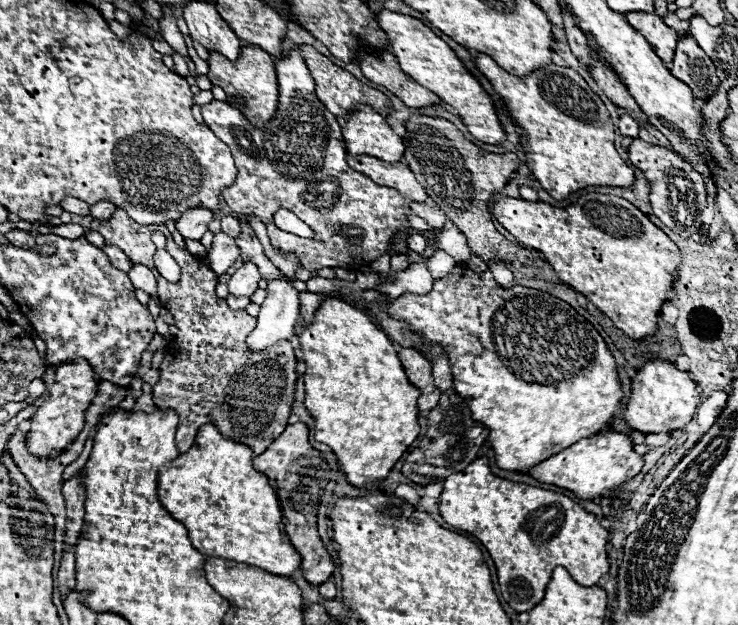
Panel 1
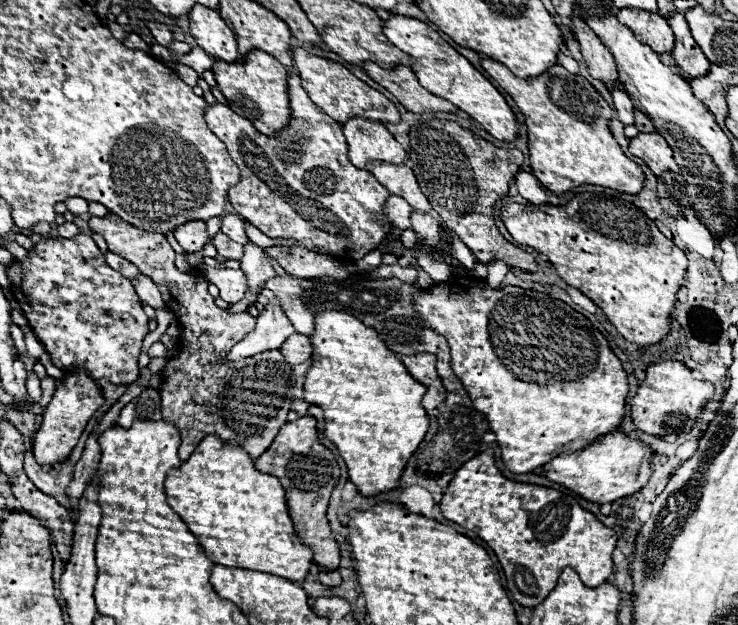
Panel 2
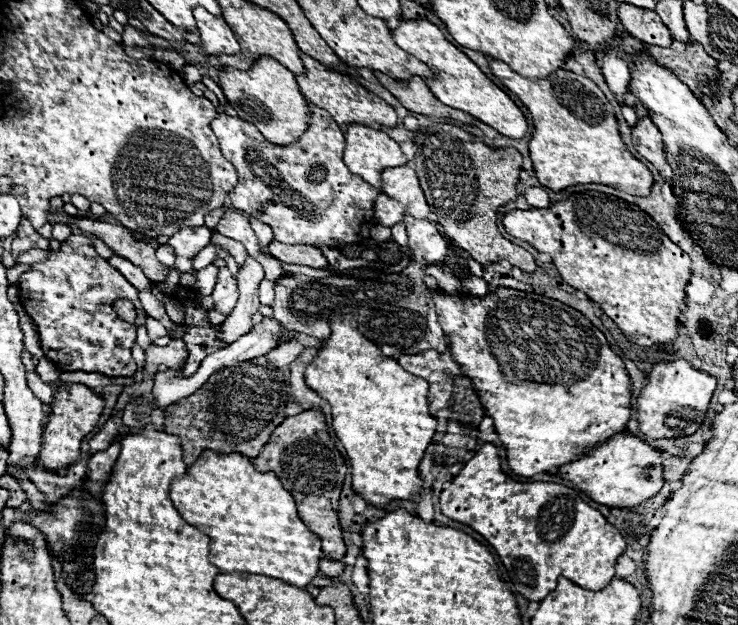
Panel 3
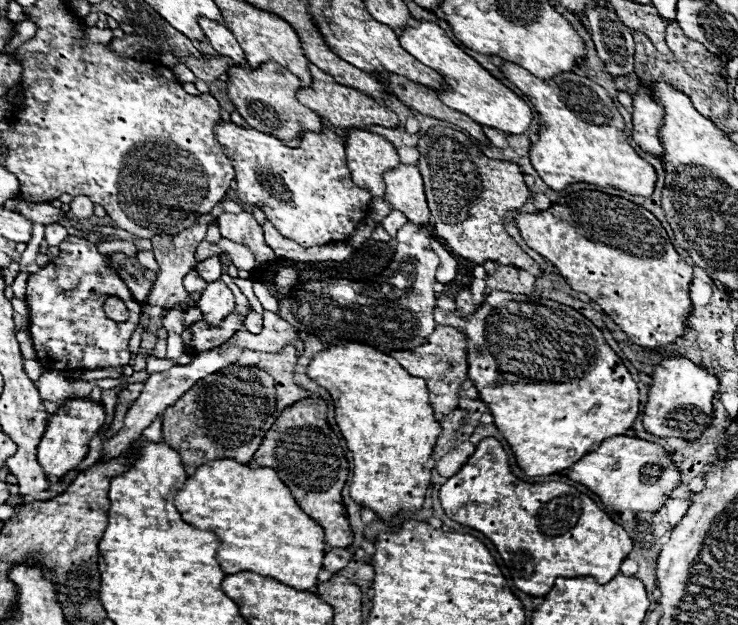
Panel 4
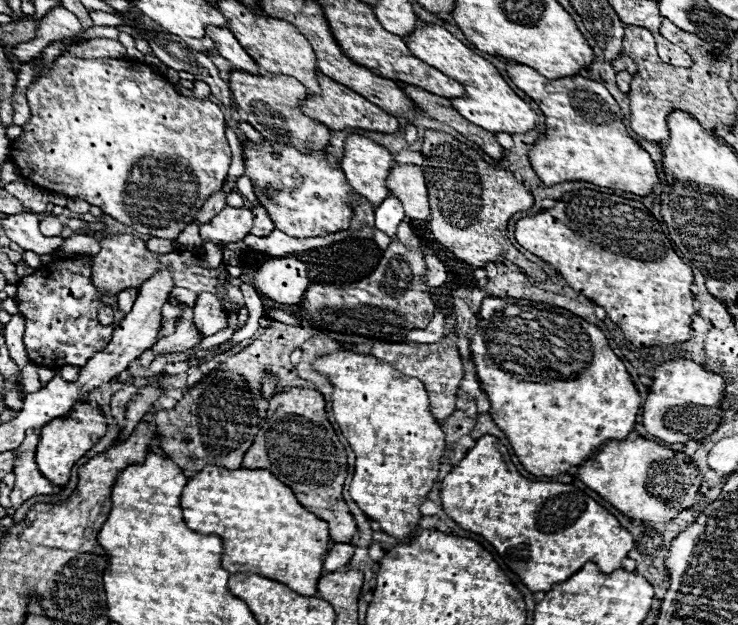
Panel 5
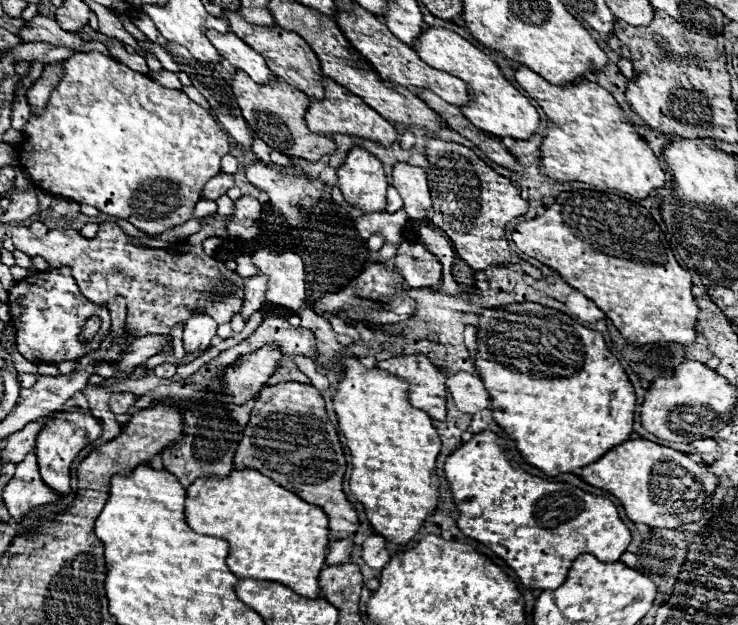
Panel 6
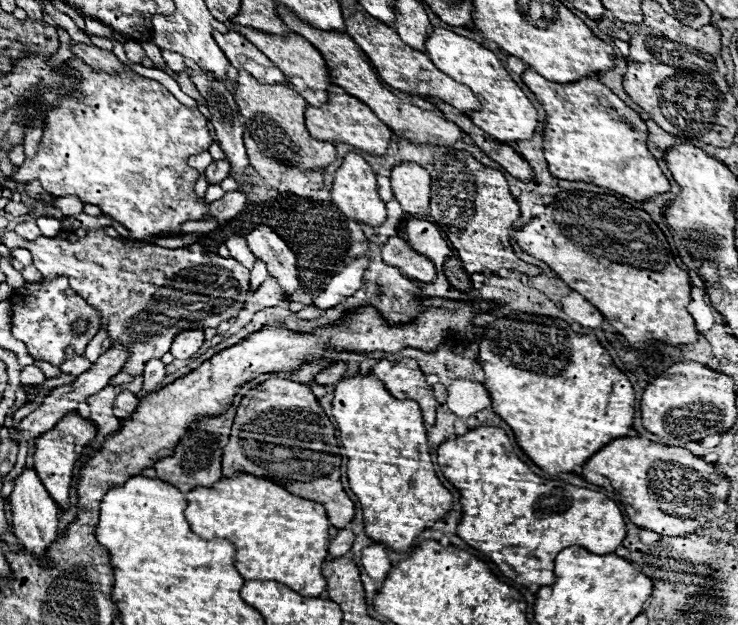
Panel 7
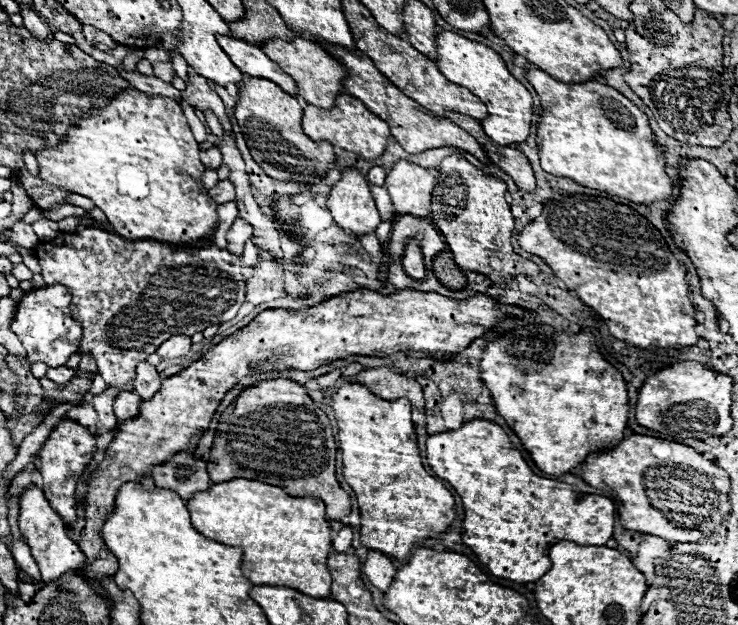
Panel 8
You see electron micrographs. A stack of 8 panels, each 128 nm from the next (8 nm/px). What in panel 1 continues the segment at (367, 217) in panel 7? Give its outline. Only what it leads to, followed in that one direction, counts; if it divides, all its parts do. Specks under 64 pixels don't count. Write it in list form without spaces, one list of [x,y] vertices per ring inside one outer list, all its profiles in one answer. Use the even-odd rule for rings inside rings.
[[[358,104],[342,128],[346,148],[352,156],[368,154],[384,162],[400,162],[404,144],[386,118],[366,104]]]

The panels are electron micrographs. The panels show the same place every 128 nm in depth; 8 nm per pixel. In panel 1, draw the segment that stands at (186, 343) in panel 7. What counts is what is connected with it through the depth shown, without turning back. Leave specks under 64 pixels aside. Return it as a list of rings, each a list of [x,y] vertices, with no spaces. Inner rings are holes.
[[[244,262],[244,266],[236,274],[232,274],[232,278],[228,280],[228,290],[234,296],[252,296],[260,280],[262,278],[254,262]]]

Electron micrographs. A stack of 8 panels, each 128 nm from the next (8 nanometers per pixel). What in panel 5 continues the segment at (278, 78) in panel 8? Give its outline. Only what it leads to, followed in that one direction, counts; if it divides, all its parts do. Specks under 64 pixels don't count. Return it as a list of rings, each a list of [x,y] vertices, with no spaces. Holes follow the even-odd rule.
[[[206,26],[206,34],[214,40],[214,48],[222,58],[234,64],[234,68],[242,68],[250,74],[258,74],[258,64],[250,60],[250,56],[244,52],[244,48],[238,44],[234,34],[228,28],[216,28],[216,26]]]

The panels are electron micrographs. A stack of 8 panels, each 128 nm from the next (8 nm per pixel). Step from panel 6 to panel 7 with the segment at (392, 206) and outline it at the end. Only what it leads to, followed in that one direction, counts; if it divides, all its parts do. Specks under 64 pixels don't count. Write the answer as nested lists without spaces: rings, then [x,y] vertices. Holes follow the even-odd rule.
[[[378,176],[378,194],[380,194],[380,198],[382,198],[384,202],[390,202],[390,200],[394,198],[392,188],[390,188],[390,178]]]

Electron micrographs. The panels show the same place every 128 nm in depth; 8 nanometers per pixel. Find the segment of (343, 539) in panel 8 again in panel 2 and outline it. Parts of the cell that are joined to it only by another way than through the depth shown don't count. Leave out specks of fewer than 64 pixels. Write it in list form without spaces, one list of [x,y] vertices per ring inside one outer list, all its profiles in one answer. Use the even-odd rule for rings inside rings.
[[[334,570],[334,572],[320,572],[320,582],[322,582],[326,588],[336,588],[336,586],[340,586],[342,576],[340,576],[338,570]]]

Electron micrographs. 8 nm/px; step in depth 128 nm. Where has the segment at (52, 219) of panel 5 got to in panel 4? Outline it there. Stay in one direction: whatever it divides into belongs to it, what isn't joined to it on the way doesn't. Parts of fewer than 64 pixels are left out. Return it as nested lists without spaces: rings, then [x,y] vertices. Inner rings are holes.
[[[48,224],[46,226],[46,242],[50,246],[60,246],[66,238],[68,238],[68,232],[64,226],[60,226],[60,224]]]

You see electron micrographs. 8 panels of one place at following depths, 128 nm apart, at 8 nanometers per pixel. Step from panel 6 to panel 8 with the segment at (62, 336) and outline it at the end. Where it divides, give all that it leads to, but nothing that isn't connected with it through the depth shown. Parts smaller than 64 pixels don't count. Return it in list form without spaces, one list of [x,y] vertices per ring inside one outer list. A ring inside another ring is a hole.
[[[54,284],[44,288],[32,288],[24,292],[18,302],[18,310],[12,322],[12,332],[20,338],[28,352],[30,362],[44,362],[50,368],[64,366],[72,354],[78,352],[78,344],[82,340],[82,326],[72,318],[72,294],[66,286]]]

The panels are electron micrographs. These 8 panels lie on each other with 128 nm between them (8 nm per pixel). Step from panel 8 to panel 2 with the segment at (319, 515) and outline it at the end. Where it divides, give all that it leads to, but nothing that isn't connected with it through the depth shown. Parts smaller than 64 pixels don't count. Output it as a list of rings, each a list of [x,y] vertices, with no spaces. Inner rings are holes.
[[[208,434],[196,446],[190,460],[182,462],[180,468],[170,468],[164,482],[164,492],[170,508],[188,524],[190,532],[198,538],[206,556],[222,566],[258,570],[274,576],[288,578],[292,582],[302,582],[312,566],[312,550],[302,546],[294,532],[292,520],[288,516],[286,494],[276,476],[262,474],[254,468],[252,458],[240,446],[228,446],[218,436]]]

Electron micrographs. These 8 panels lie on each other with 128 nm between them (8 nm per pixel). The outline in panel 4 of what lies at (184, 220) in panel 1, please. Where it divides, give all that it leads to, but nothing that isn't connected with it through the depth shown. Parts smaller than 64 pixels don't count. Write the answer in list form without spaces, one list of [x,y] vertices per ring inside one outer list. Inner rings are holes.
[[[206,214],[206,216],[200,216],[194,226],[190,226],[190,228],[186,228],[186,230],[174,234],[174,236],[160,234],[160,236],[152,238],[152,250],[154,250],[154,256],[156,256],[158,264],[160,264],[160,274],[158,274],[158,278],[156,278],[152,290],[150,290],[150,296],[148,296],[150,302],[142,306],[142,312],[146,312],[150,316],[148,332],[156,334],[158,328],[162,328],[162,318],[166,316],[168,308],[172,308],[176,304],[182,304],[182,302],[186,302],[188,306],[196,306],[196,300],[190,300],[190,292],[182,286],[182,280],[190,270],[194,270],[194,266],[196,266],[196,258],[194,258],[196,248],[204,240],[206,230],[208,230],[210,224],[212,224],[212,216]]]

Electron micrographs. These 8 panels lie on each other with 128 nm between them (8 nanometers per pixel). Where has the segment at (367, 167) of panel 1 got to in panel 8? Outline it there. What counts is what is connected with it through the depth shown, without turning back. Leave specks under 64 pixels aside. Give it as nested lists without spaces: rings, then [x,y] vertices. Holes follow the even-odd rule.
[[[400,160],[386,176],[386,188],[398,214],[430,216],[430,198],[434,188],[434,176],[412,162]]]

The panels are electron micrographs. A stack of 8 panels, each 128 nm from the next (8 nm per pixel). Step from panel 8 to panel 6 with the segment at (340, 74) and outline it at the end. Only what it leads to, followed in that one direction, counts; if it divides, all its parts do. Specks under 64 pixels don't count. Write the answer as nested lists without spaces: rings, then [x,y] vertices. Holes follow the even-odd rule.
[[[224,12],[224,16],[226,16],[228,22],[230,22],[230,30],[232,30],[240,40],[244,40],[250,48],[254,48],[260,56],[264,56],[268,68],[270,68],[278,78],[282,78],[284,82],[288,82],[288,84],[292,84],[292,86],[296,86],[296,88],[302,88],[302,92],[304,92],[310,100],[322,100],[322,98],[324,98],[322,84],[320,84],[320,78],[322,78],[320,62],[318,62],[316,54],[312,52],[312,48],[310,48],[296,32],[284,30],[284,28],[280,28],[280,26],[258,26],[258,24],[246,22],[240,12]]]

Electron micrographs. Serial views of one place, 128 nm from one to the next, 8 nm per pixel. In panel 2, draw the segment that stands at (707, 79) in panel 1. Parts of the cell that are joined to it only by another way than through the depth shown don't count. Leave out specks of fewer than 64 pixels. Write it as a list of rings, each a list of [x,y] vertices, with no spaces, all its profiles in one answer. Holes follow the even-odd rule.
[[[684,14],[670,16],[668,24],[672,26],[672,30],[676,34],[676,46],[672,50],[672,58],[684,72],[684,78],[686,80],[704,78],[710,72],[710,60],[706,60],[706,56],[702,56],[702,50],[690,36]]]

